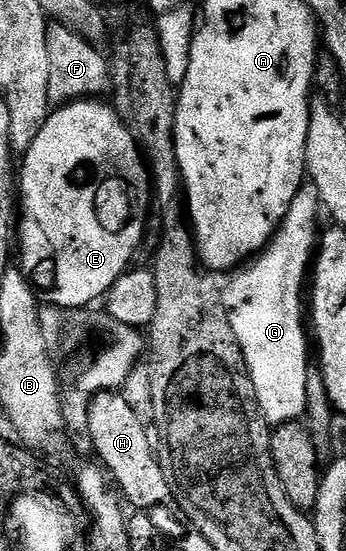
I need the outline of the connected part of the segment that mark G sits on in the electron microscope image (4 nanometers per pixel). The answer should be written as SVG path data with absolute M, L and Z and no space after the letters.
M310 181L305 182L294 201L290 201L290 209L272 236L272 242L222 291L230 329L234 331L234 337L238 337L248 376L252 378L256 404L264 422L269 425L297 422L308 409L306 385L310 374L310 339L304 336L306 317L300 313L300 290L303 287L305 290L306 274L318 247L316 218L319 215L322 215L322 204L318 189Z

